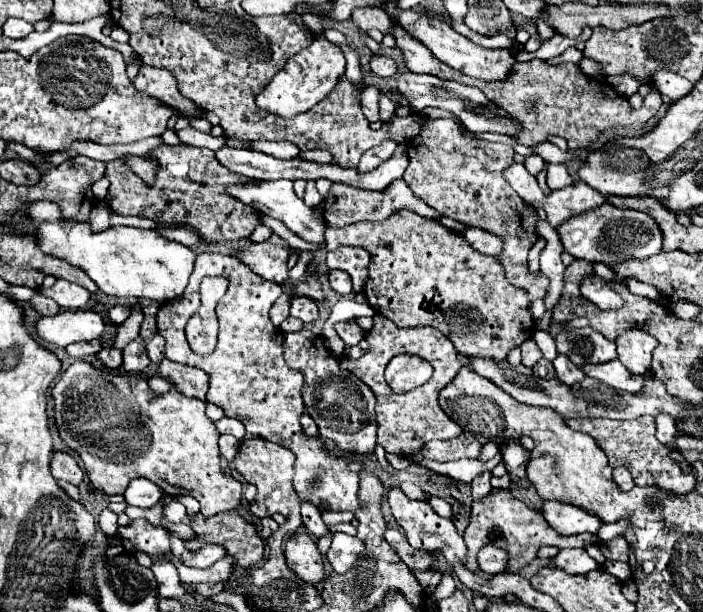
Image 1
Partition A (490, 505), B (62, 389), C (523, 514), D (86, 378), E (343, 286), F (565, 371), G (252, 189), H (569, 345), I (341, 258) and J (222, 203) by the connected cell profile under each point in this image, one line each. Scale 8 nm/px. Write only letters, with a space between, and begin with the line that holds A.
A C
B D
E
F
G
H
I
J

